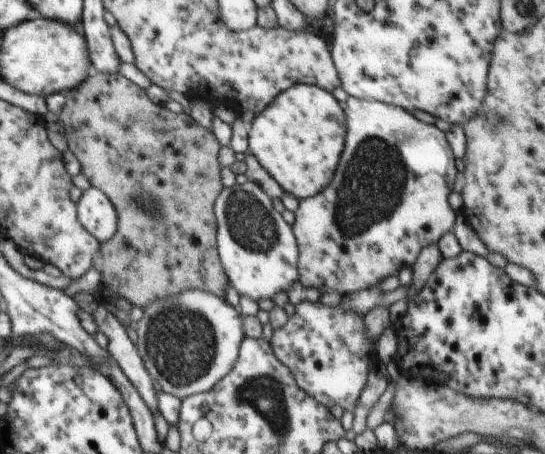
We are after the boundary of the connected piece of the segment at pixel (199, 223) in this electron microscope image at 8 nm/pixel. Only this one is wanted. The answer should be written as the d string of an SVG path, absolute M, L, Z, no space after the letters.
M98 72L96 75L84 79L76 89L65 90L63 95L65 103L59 117L62 124L64 124L68 147L76 155L81 166L81 173L89 180L91 186L100 189L108 197L118 215L118 224L114 237L100 244L97 259L93 261L92 265L92 268L100 271L100 275L102 275L102 286L108 291L112 291L114 295L124 297L124 300L142 310L144 310L146 305L150 305L152 301L156 301L156 299L179 296L180 293L188 291L188 289L208 291L218 295L218 297L222 297L222 300L224 300L229 280L224 274L217 256L216 220L213 214L213 205L223 189L221 181L222 168L219 163L221 143L218 142L212 130L198 125L192 117L185 115L184 112L182 114L173 114L165 106L155 105L147 97L145 89L140 89L138 85L135 85L119 73Z

